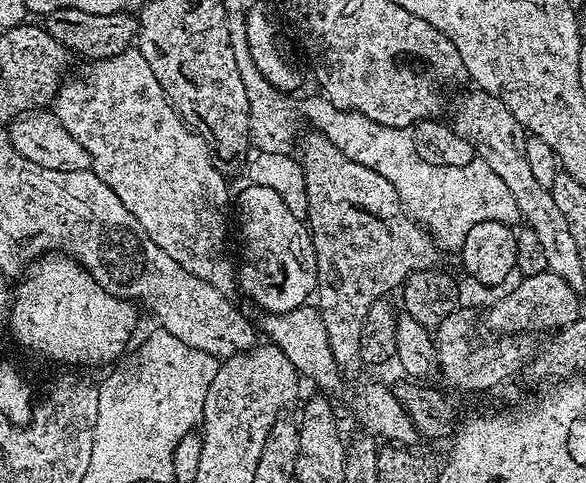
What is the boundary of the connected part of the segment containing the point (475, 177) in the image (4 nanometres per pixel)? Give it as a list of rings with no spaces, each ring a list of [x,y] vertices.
[[[324,97],[316,98],[307,100],[301,107],[313,126],[310,128],[325,135],[327,141],[347,153],[351,161],[359,161],[359,165],[367,165],[367,169],[375,169],[375,173],[387,177],[387,181],[395,185],[395,193],[399,193],[405,210],[437,240],[438,248],[460,252],[471,225],[479,225],[479,221],[499,221],[510,225],[518,222],[511,189],[507,189],[501,178],[481,159],[474,157],[463,167],[427,165],[415,149],[412,130],[379,125],[358,111],[344,111]]]

